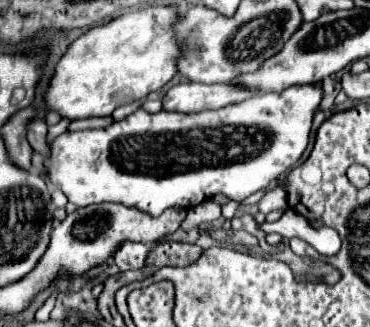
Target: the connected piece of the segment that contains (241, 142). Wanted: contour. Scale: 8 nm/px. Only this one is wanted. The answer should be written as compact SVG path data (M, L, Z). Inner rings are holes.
M305 84L305 86L291 86L283 92L259 92L255 94L253 98L241 102L241 104L231 104L231 106L225 106L225 108L219 108L219 110L207 110L201 112L189 112L189 114L181 114L181 112L157 112L157 114L149 114L145 110L137 110L135 114L127 116L125 120L119 120L119 122L113 122L109 128L99 128L99 130L77 130L77 132L65 132L61 136L57 136L51 144L51 158L49 158L49 166L47 166L47 178L49 182L59 188L67 198L69 202L73 202L75 206L89 206L89 204L101 204L101 202L117 202L117 204L123 204L127 208L135 208L139 212L145 212L149 216L159 216L163 210L167 208L193 208L197 204L201 204L203 200L209 200L213 198L215 194L225 194L227 198L235 200L235 202L241 202L245 198L249 198L251 194L267 188L273 180L277 180L287 168L295 166L301 158L301 154L305 152L307 144L309 144L309 132L311 132L311 122L313 122L313 114L317 112L319 108L319 102L321 102L321 96L323 96L323 90L317 88L317 86L311 86L311 84Z

